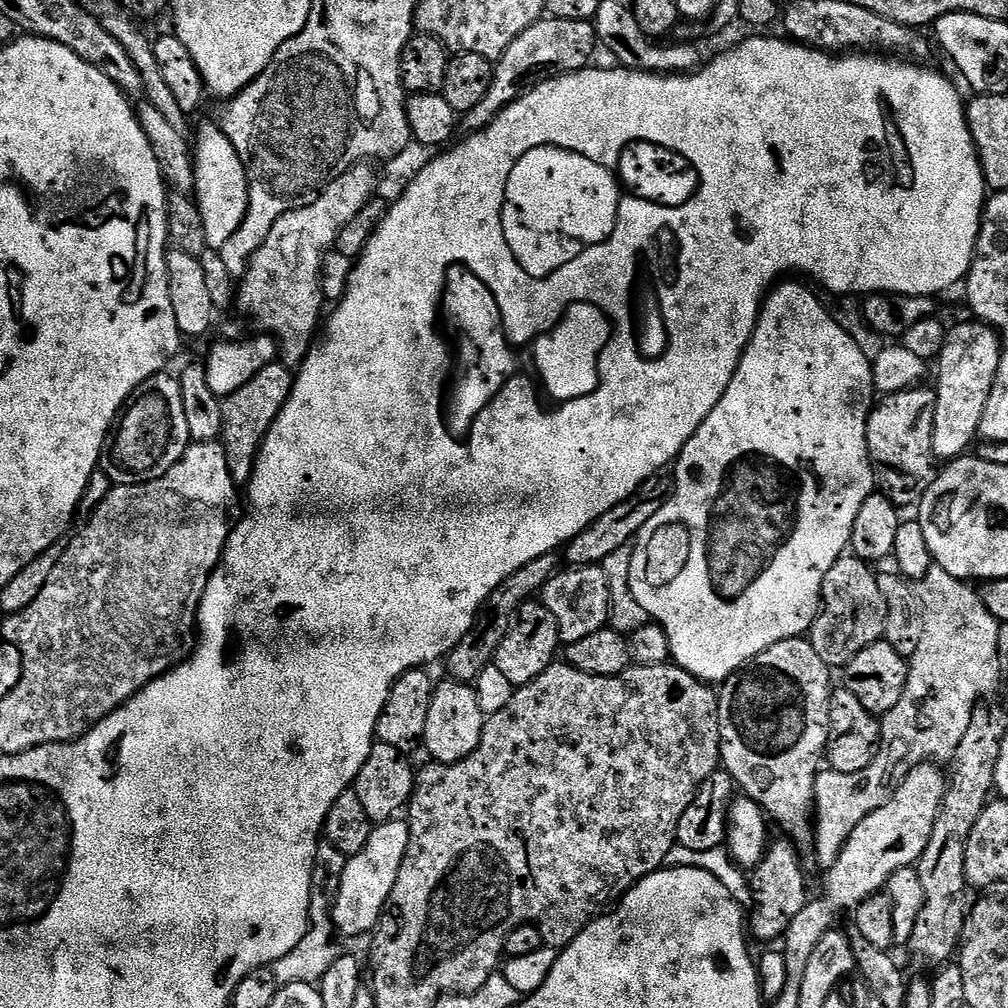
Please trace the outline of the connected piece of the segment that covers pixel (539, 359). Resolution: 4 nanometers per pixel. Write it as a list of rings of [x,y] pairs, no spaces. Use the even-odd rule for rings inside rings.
[[[569,306],[564,312],[562,326],[552,332],[550,336],[536,336],[534,342],[530,342],[528,355],[534,366],[539,366],[544,372],[548,386],[554,396],[560,398],[572,398],[586,394],[592,390],[596,376],[592,373],[592,365],[588,352],[588,327],[592,324],[596,330],[602,329],[602,316],[590,308],[590,306]]]

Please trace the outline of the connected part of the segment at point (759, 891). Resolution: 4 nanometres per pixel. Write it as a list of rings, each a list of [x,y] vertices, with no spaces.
[[[773,839],[767,845],[764,860],[750,872],[752,917],[749,920],[747,917],[746,924],[747,927],[748,924],[752,927],[752,936],[756,940],[779,941],[790,922],[794,922],[794,917],[802,914],[810,899],[808,884],[804,881],[803,870],[800,869],[801,853],[797,852],[791,840],[779,839]]]

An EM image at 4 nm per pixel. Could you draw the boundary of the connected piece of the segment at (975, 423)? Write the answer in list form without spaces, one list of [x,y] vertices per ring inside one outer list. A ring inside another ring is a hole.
[[[971,322],[948,328],[948,337],[938,357],[940,377],[934,383],[934,454],[937,461],[955,460],[965,455],[977,439],[982,422],[982,410],[990,398],[990,390],[998,374],[1000,337],[987,324]]]

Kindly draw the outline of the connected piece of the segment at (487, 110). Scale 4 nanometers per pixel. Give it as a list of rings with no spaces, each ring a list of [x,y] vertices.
[[[542,18],[534,26],[522,30],[514,42],[495,61],[490,90],[486,98],[474,106],[474,110],[463,113],[458,128],[461,133],[482,132],[494,122],[502,109],[519,100],[530,85],[535,86],[541,80],[550,80],[553,76],[566,76],[570,72],[583,72],[593,63],[592,51],[597,51],[596,25],[591,20],[557,20]]]

